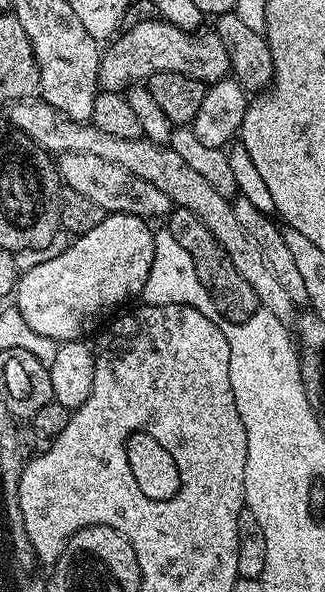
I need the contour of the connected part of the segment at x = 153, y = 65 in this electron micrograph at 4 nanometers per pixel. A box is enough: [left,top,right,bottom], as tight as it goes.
[98,18,231,93]

